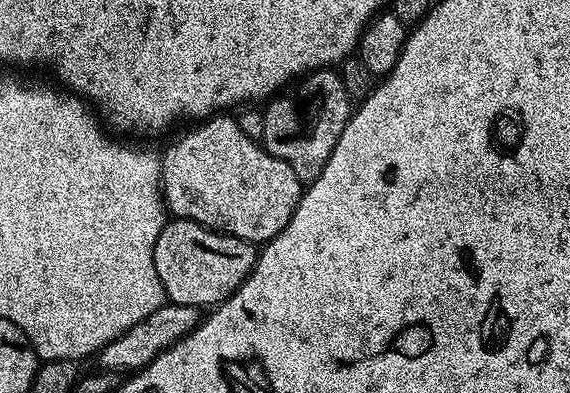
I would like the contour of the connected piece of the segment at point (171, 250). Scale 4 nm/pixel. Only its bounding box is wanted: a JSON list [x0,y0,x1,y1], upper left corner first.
[154,218,259,310]

